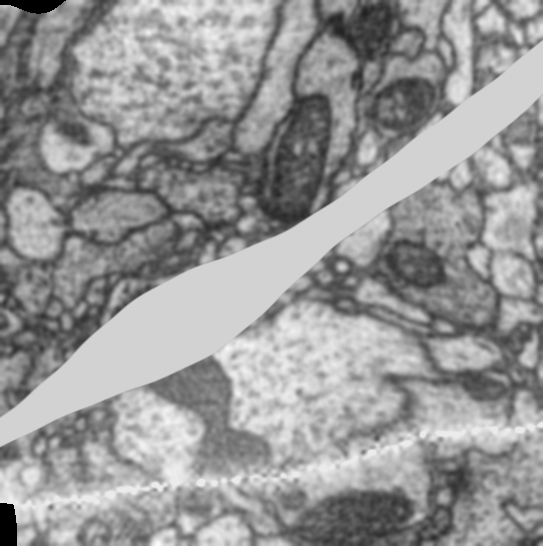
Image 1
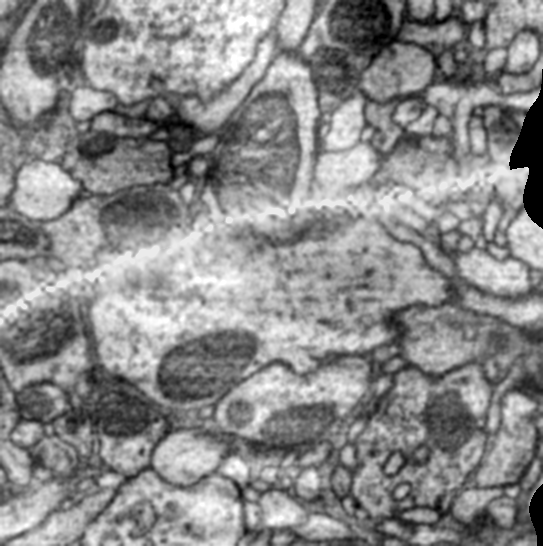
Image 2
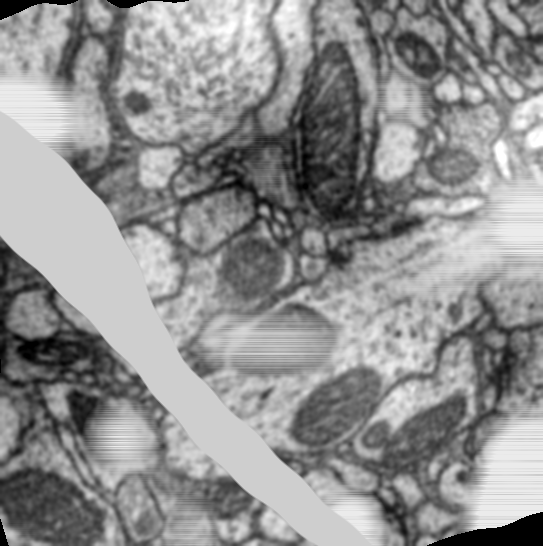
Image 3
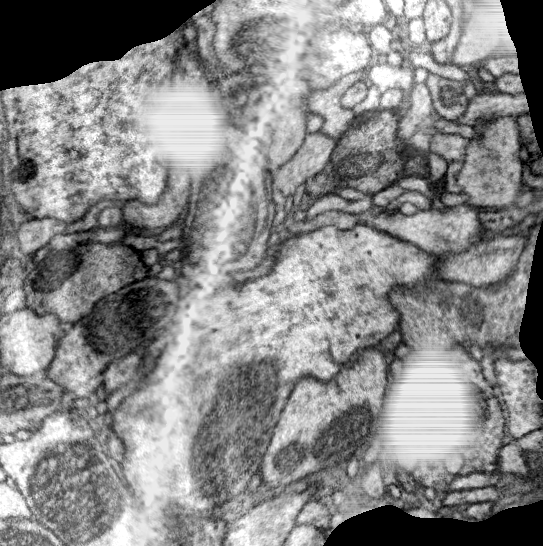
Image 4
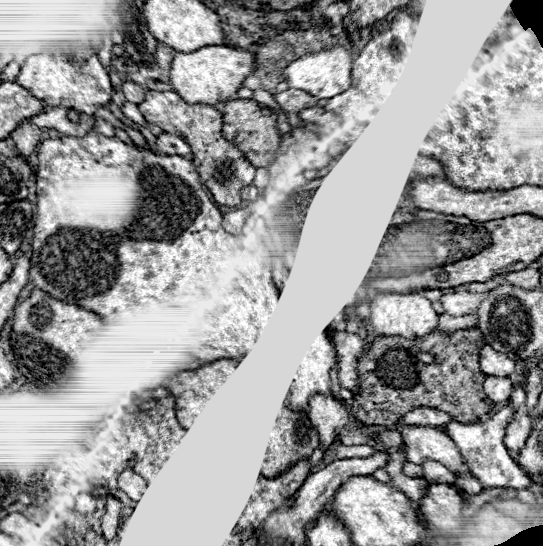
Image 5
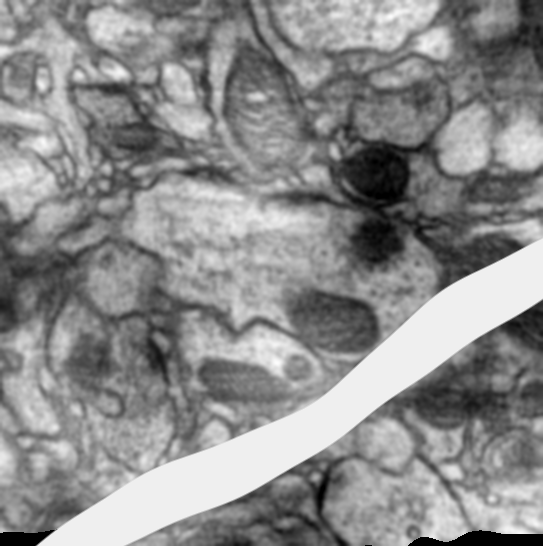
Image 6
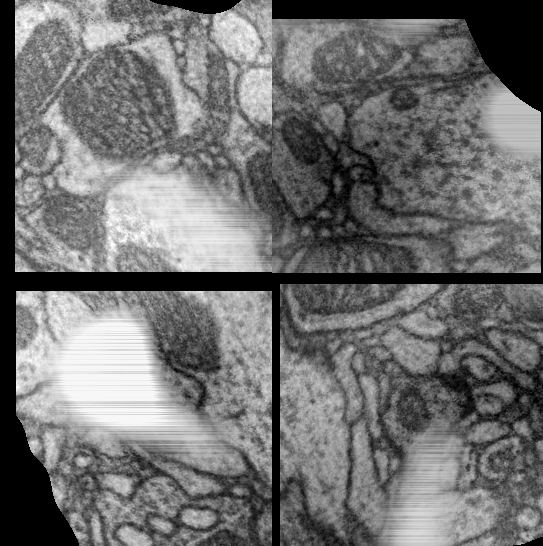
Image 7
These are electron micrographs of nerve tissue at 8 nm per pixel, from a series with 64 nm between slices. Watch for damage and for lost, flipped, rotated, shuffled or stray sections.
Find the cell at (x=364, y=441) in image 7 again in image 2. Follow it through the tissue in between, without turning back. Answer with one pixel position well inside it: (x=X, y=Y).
(x=509, y=278)

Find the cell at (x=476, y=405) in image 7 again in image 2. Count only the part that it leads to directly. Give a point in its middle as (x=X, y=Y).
(x=443, y=126)

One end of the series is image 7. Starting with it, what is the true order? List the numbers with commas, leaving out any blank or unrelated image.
7, 4, 2, 6, 3, 5, 1

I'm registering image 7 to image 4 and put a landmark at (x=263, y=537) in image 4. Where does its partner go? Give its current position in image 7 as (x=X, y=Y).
(x=71, y=324)

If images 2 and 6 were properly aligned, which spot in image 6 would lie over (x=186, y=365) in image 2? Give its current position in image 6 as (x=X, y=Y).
(x=346, y=318)

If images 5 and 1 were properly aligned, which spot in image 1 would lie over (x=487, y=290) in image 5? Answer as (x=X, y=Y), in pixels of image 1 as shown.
(x=368, y=120)

